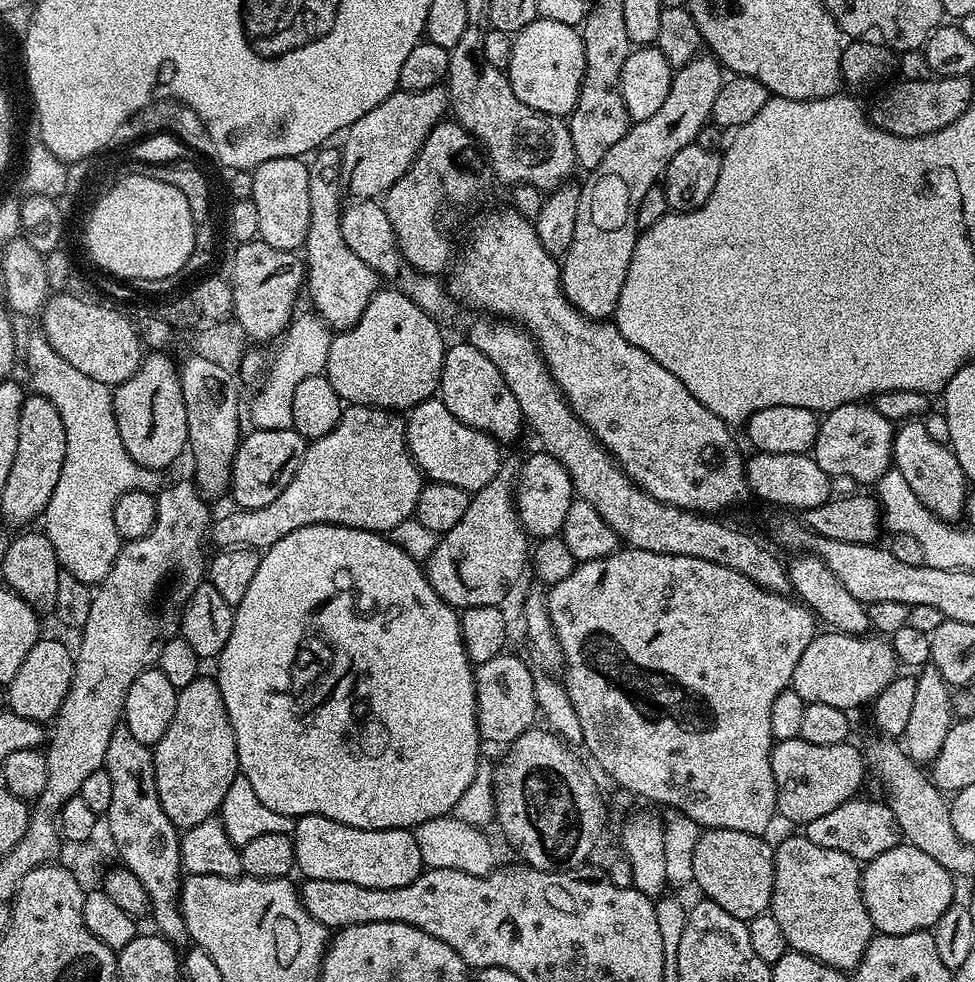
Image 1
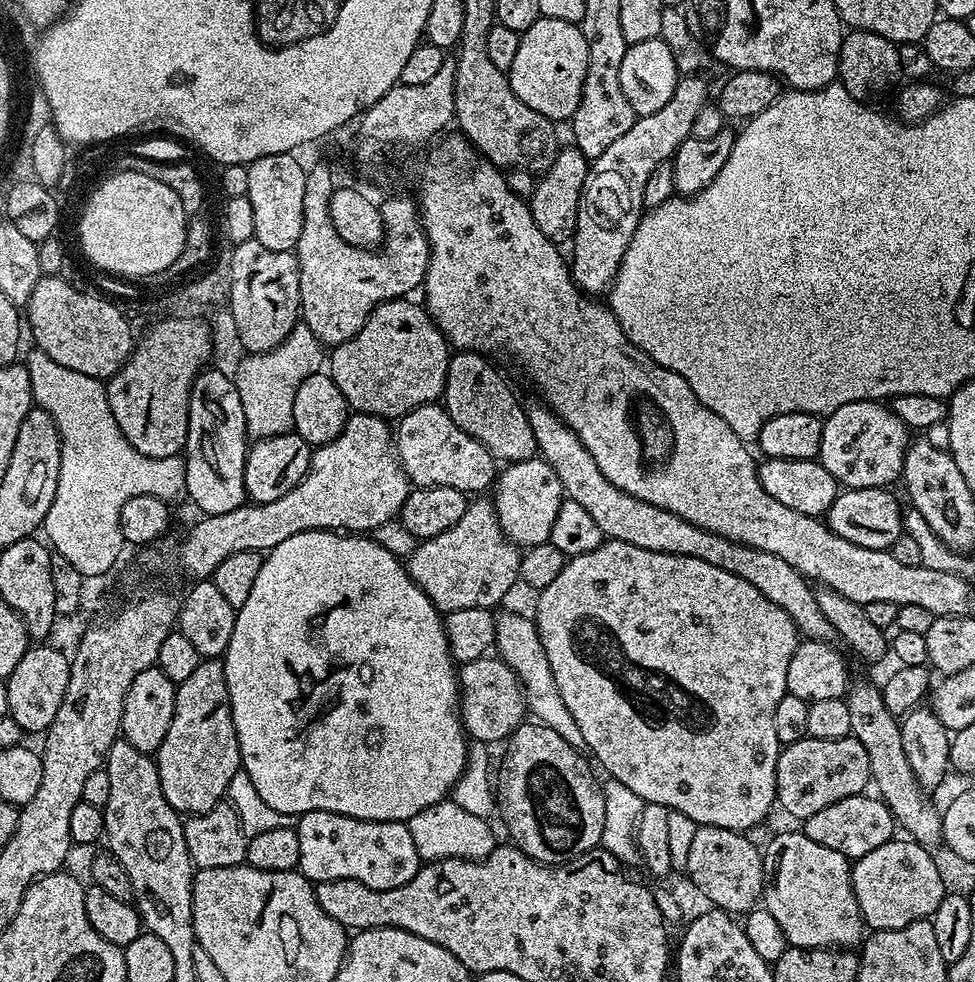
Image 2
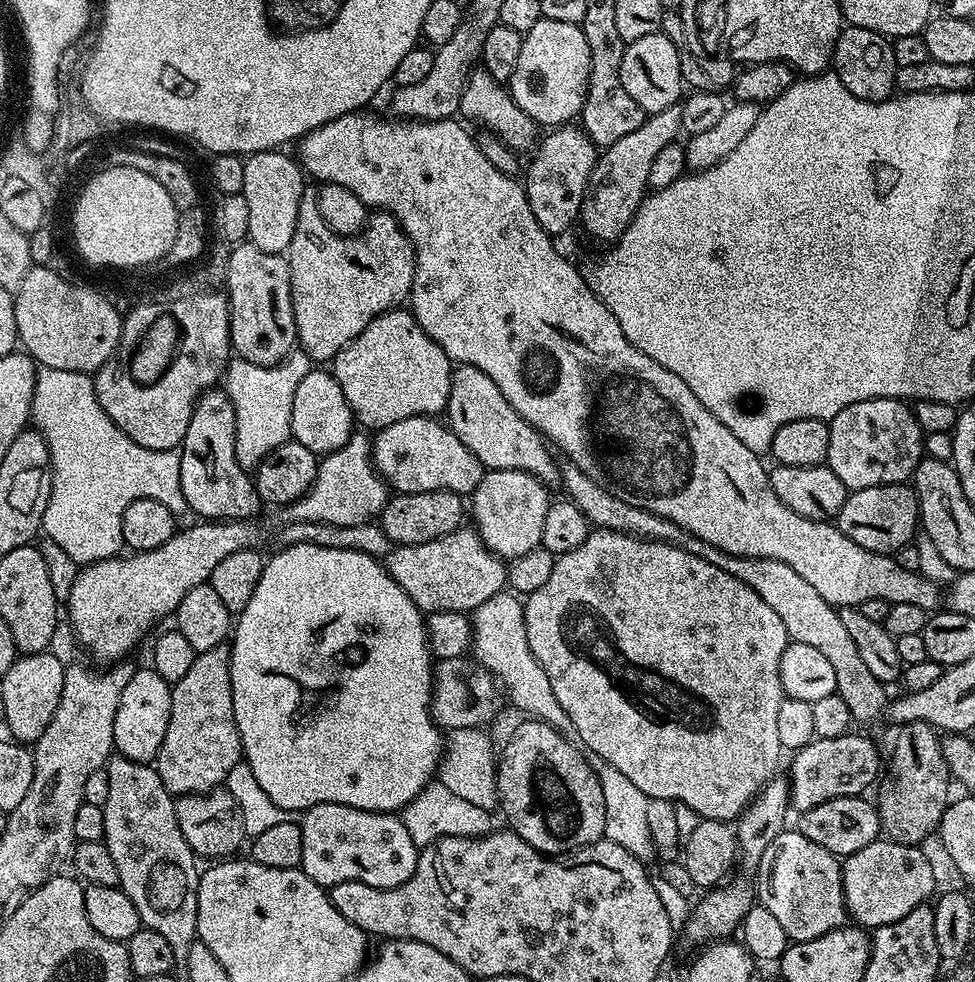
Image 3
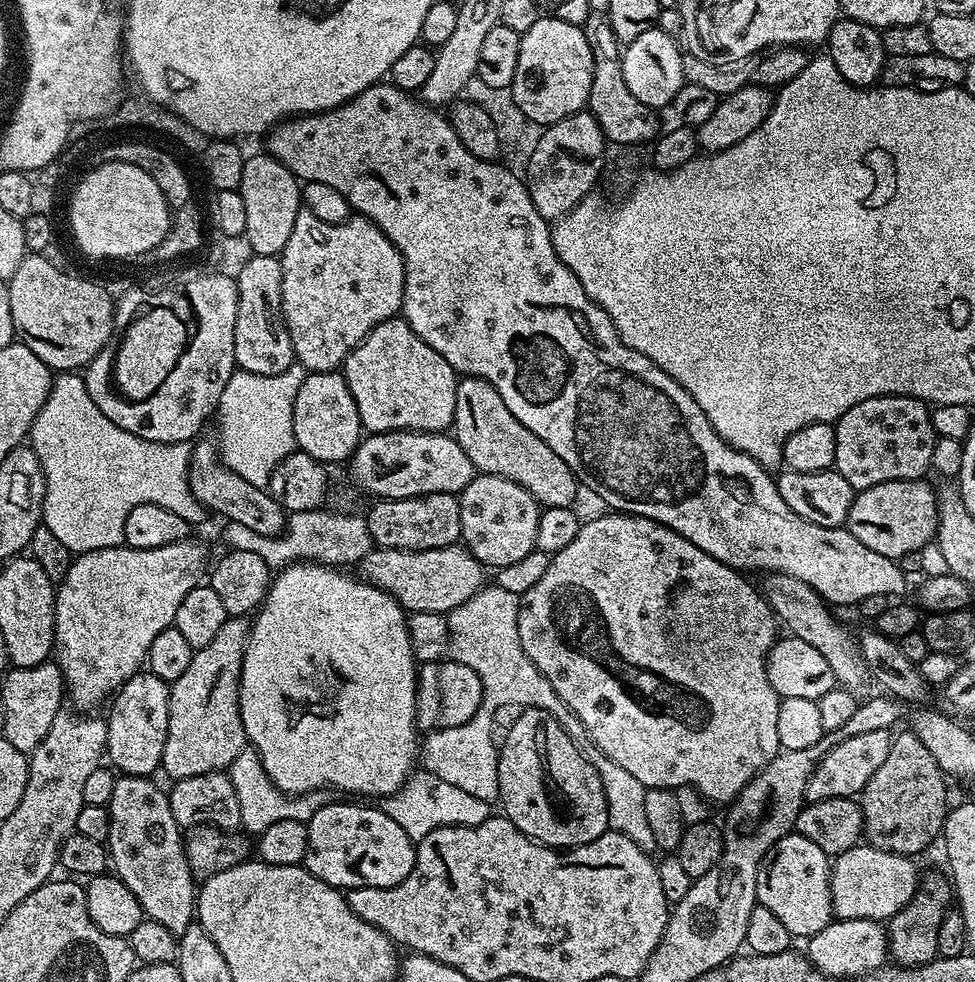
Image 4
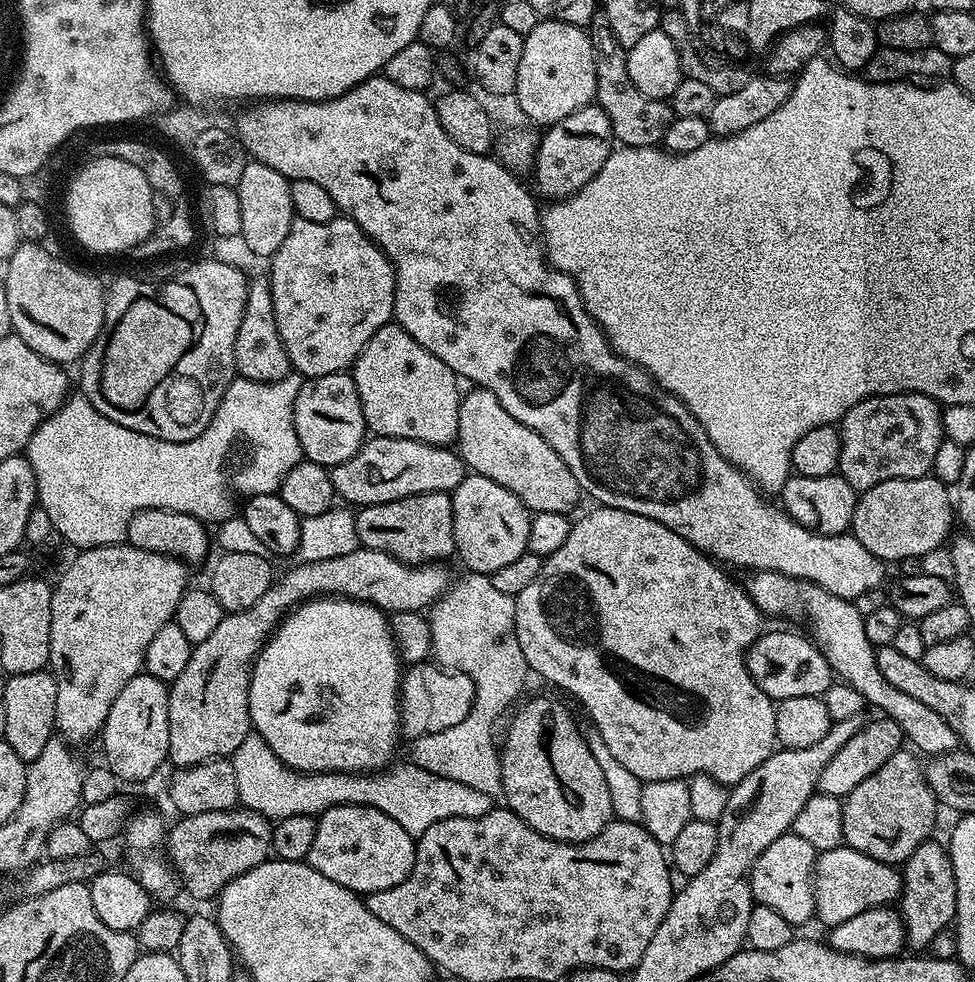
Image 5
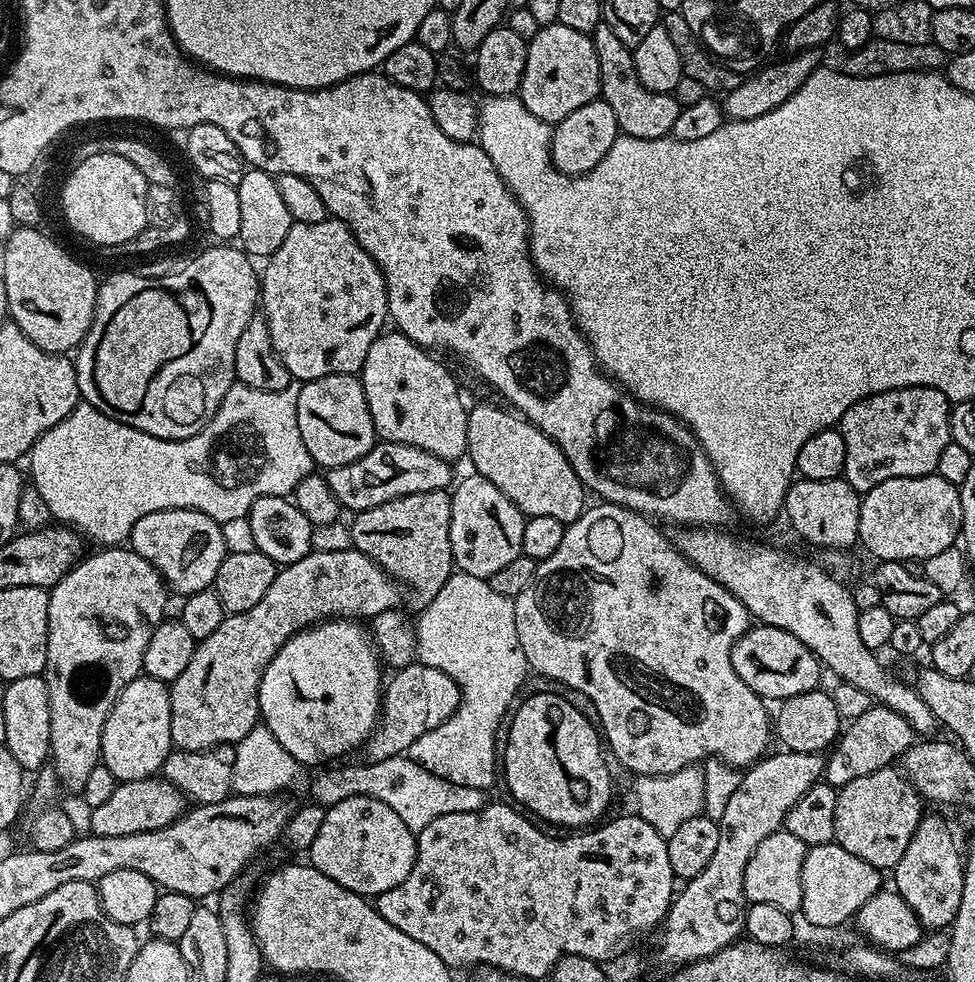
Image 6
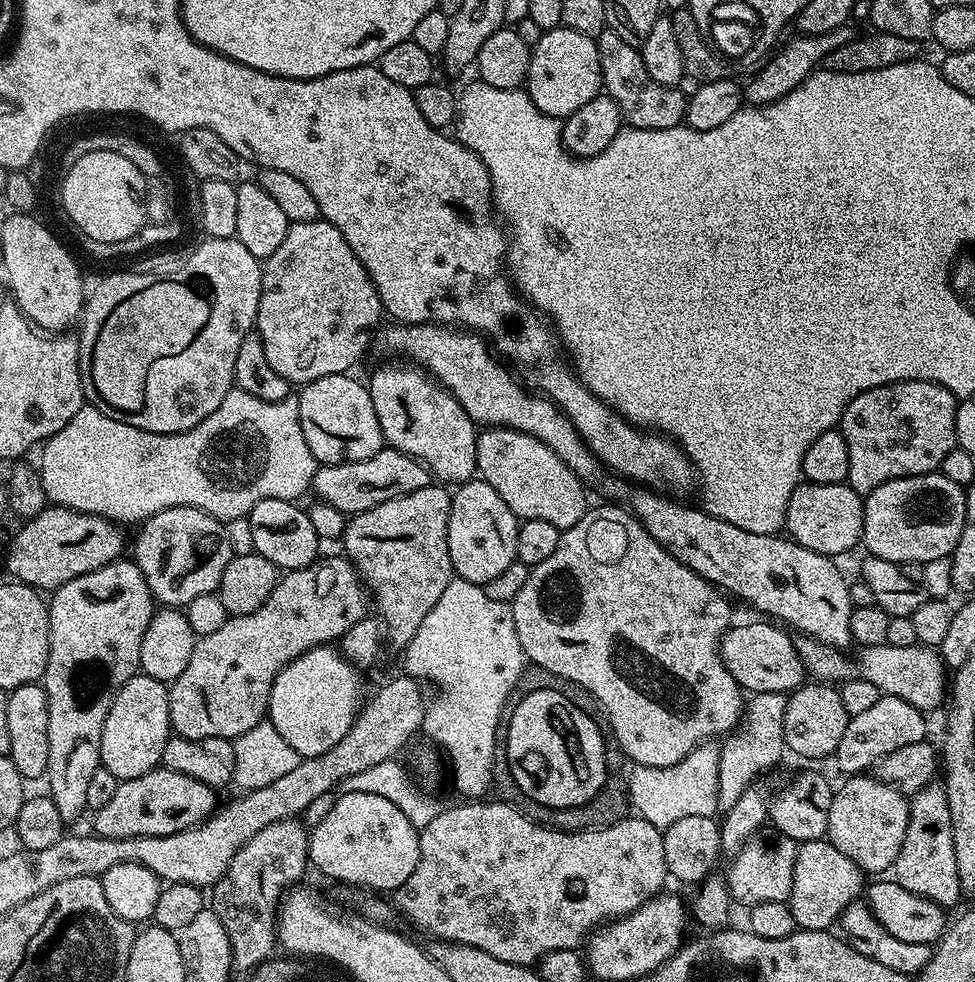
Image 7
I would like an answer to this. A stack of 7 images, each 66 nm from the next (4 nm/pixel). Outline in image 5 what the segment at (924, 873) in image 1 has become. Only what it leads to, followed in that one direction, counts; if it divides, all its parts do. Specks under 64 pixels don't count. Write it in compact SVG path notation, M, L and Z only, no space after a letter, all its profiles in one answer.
M841 846L817 855L812 889L816 899L815 919L831 926L847 922L849 918L854 918L854 914L862 914L862 910L891 905L901 895L902 876L893 865L878 862L878 858L870 858L870 854Z

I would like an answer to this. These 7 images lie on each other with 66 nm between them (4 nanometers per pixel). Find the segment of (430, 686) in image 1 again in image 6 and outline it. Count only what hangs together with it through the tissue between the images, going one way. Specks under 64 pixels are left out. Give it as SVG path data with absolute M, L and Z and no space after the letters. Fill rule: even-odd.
M333 618L297 632L278 650L260 679L260 715L263 727L272 731L274 738L282 742L282 746L301 766L324 764L359 744L361 747L376 727L382 699L381 665L369 633L364 633L356 624L359 623L352 618ZM296 676L305 676L308 680L328 680L331 676L337 676L341 680L340 688L344 691L344 696L332 696L332 688L328 684L321 686L320 696L312 688L304 688L300 692Z

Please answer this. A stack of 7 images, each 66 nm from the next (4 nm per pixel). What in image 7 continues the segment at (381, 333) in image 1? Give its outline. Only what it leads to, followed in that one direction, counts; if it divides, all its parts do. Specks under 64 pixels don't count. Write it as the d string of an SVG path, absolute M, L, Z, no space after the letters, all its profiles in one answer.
M416 366L407 367L380 368L366 380L370 402L374 402L374 414L378 414L378 426L382 426L385 445L413 456L445 485L459 486L473 479L477 475L478 425L427 371Z

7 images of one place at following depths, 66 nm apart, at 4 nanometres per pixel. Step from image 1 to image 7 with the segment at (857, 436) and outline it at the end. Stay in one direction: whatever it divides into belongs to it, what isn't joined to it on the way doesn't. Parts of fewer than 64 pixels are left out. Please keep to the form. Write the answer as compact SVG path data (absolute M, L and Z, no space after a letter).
M903 380L902 382L894 382L886 386L878 386L874 390L866 390L862 394L858 394L858 398L854 398L854 402L850 402L850 406L846 406L846 410L842 414L838 425L839 432L846 438L846 450L850 450L850 470L848 471L848 479L846 483L850 485L855 492L867 494L872 492L878 486L882 486L891 480L897 480L903 476L924 476L928 472L937 471L942 462L942 458L946 458L946 454L950 454L950 450L957 448L956 443L956 405L958 397L950 390L946 390L946 386L935 384L933 380Z

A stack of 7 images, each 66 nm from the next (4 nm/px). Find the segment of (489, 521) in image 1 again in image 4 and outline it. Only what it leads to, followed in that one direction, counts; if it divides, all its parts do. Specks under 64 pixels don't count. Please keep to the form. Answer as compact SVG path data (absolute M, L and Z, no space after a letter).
M459 543L442 546L438 550L418 550L417 552L376 546L370 554L366 554L360 560L358 572L375 588L389 592L408 614L453 612L486 584L484 565Z

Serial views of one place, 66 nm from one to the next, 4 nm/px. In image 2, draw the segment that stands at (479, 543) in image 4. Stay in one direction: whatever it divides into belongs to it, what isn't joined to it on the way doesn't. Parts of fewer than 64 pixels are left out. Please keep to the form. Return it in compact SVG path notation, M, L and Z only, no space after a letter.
M533 458L501 467L490 499L496 508L500 528L509 540L517 546L533 548L536 544L548 543L550 529L554 526L554 518L558 515L563 496L564 487L562 482L558 482L558 474L554 474L552 467L544 460Z

